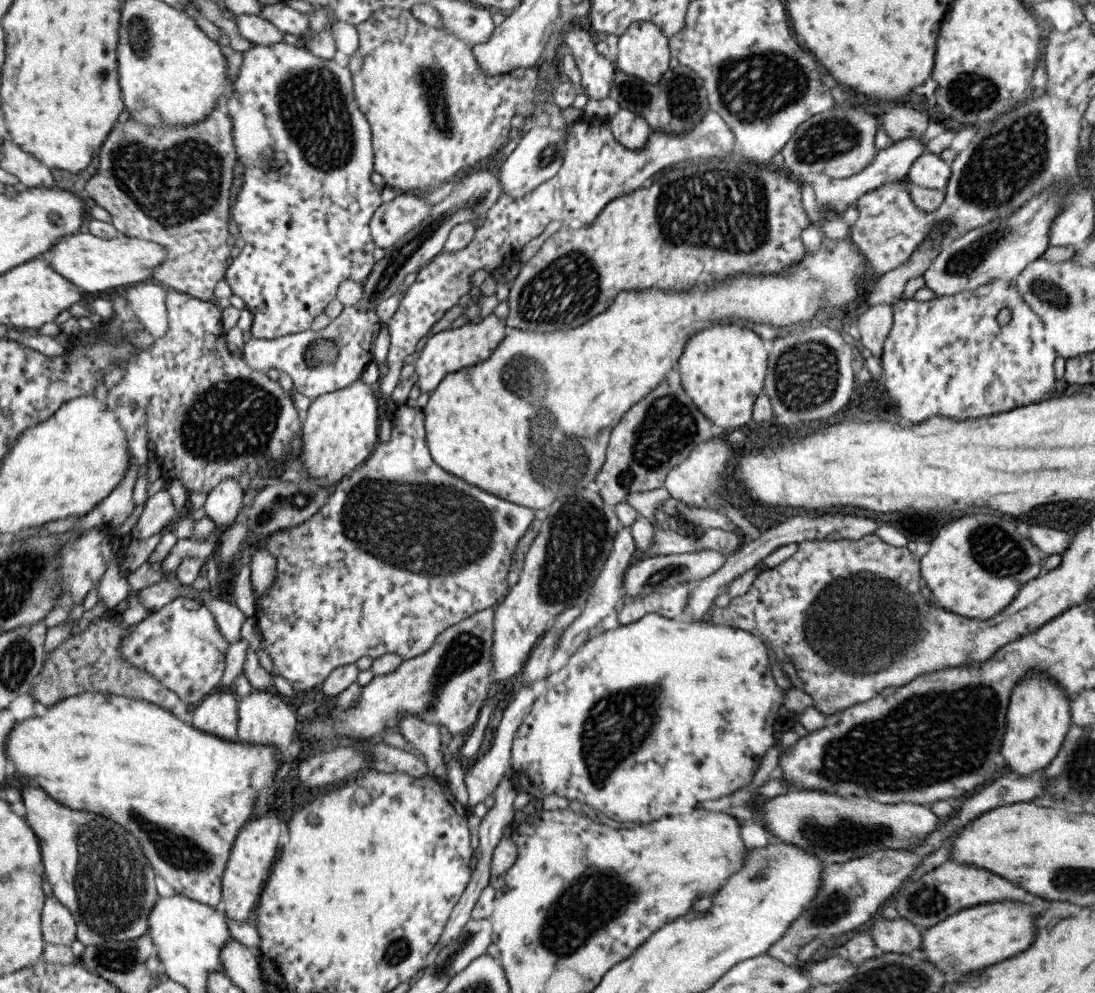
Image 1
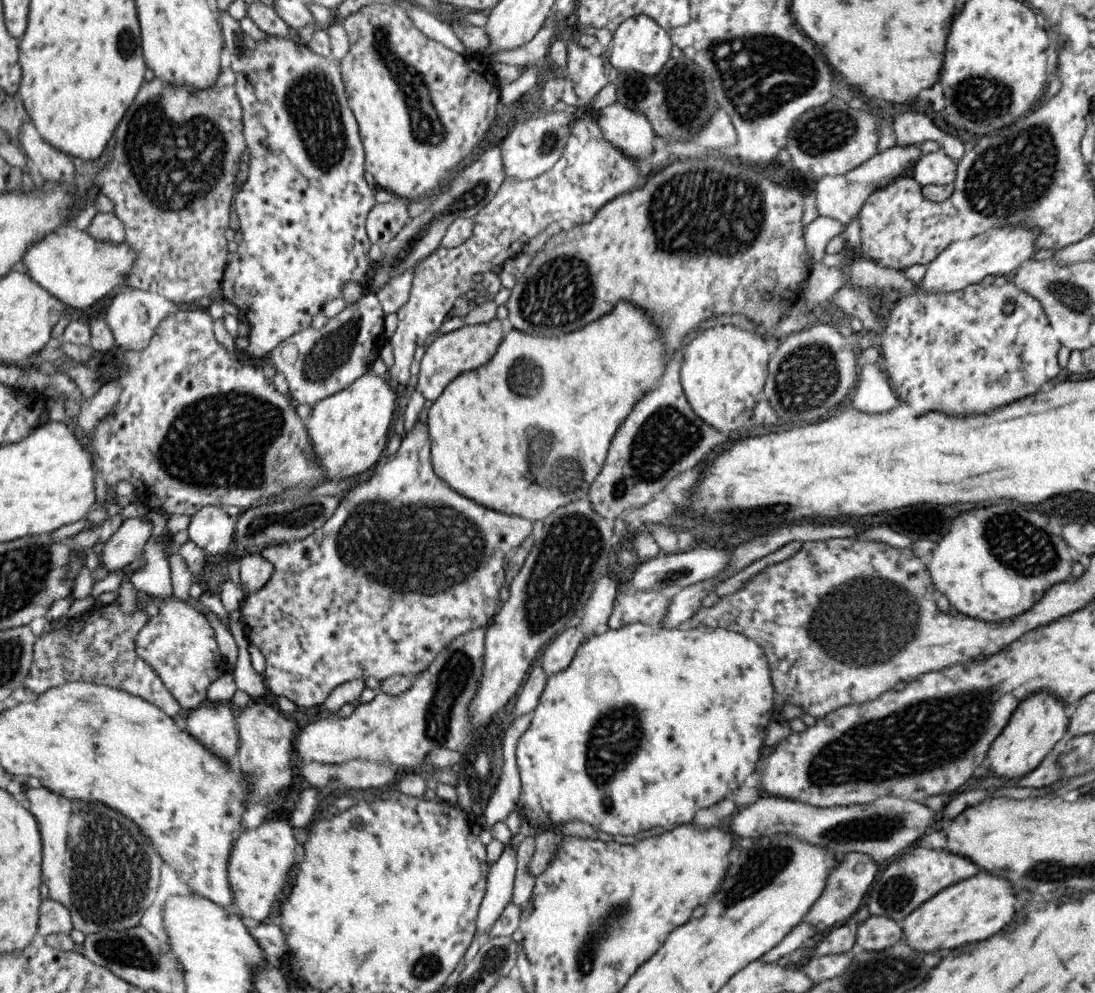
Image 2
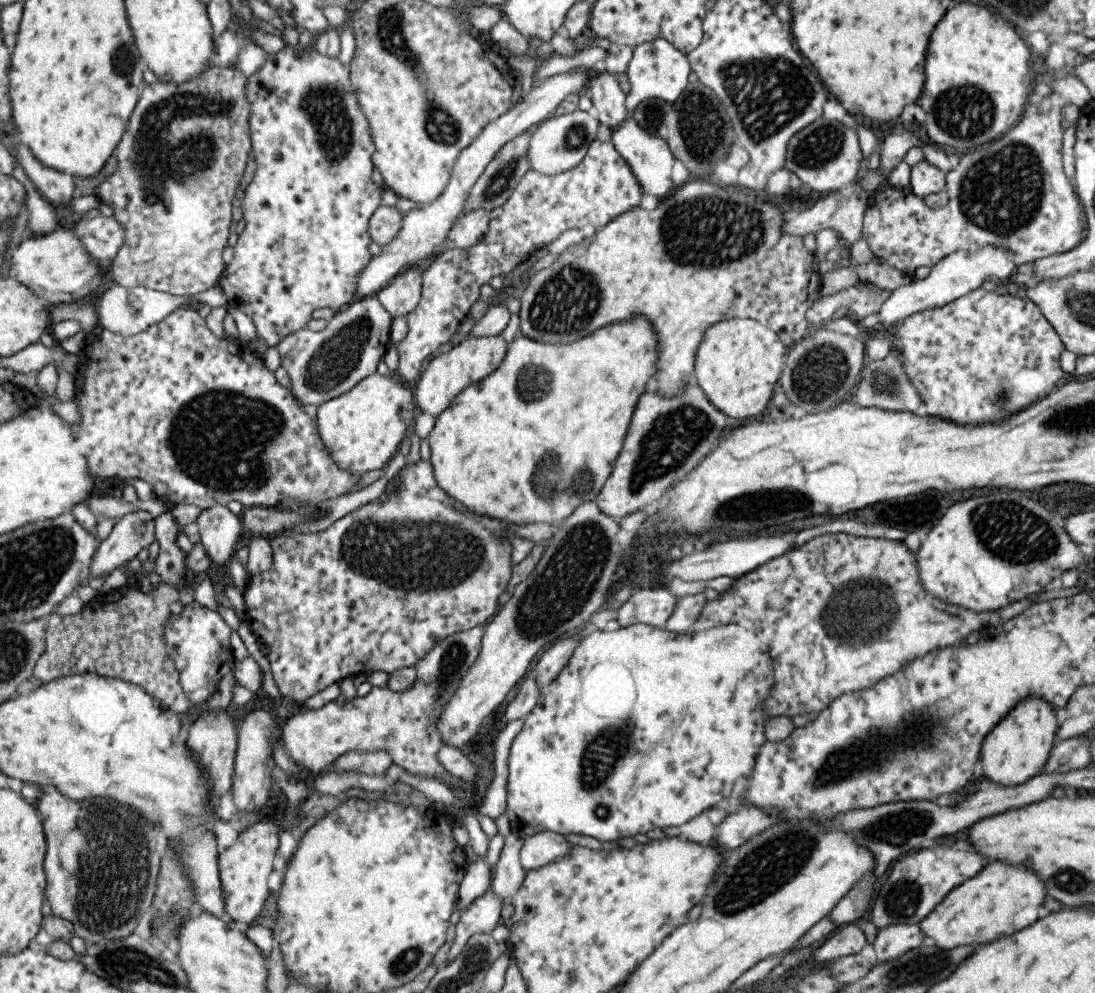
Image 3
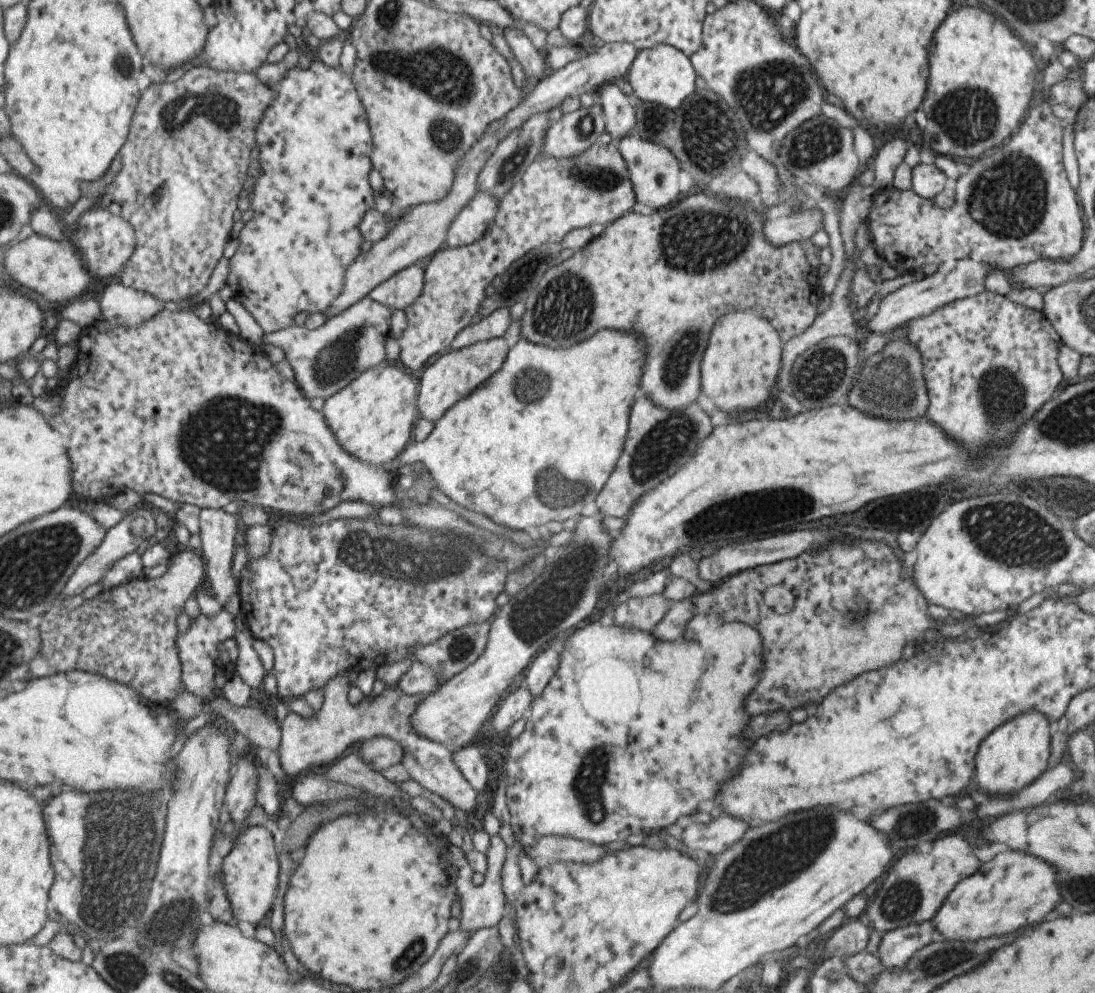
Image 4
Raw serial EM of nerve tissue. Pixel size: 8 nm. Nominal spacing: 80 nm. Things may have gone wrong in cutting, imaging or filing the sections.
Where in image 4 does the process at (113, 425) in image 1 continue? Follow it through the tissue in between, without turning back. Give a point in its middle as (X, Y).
(20, 468)

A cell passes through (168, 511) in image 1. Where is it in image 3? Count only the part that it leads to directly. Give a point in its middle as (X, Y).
(133, 535)

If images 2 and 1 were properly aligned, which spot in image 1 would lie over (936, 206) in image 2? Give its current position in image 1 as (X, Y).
(932, 209)

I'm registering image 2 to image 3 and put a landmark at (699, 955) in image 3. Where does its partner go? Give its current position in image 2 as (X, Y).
(700, 949)

